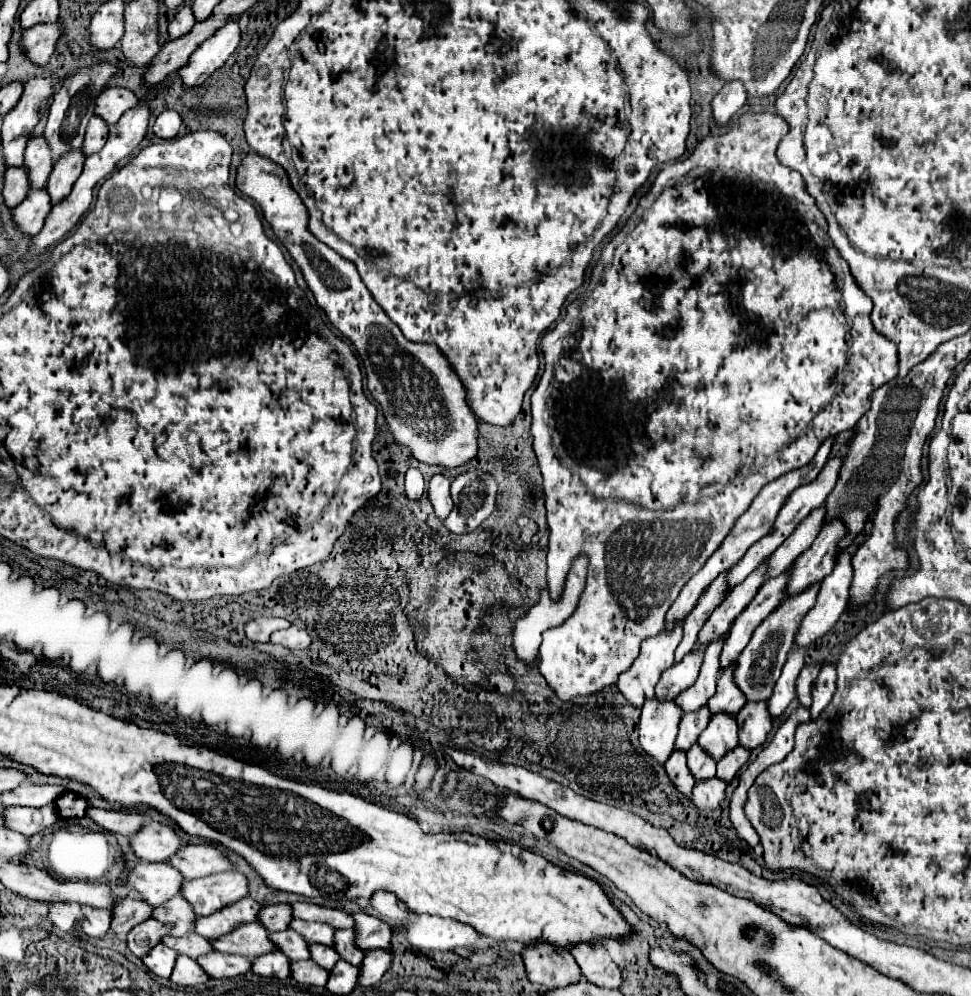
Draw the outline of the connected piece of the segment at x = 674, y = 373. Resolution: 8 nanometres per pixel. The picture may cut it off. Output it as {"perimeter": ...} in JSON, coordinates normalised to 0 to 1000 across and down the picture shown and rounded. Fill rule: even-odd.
{"perimeter":[[[767,113],[755,123],[751,134],[743,138],[726,138],[708,162],[681,170],[670,192],[656,208],[656,212],[662,212],[656,228],[652,218],[650,224],[629,242],[629,246],[633,246],[629,264],[625,260],[627,246],[621,250],[621,260],[611,268],[609,286],[605,288],[602,296],[590,302],[584,308],[582,320],[572,324],[557,340],[561,372],[547,397],[547,437],[555,471],[559,475],[563,525],[567,533],[563,553],[563,589],[567,599],[576,599],[592,559],[598,555],[607,559],[605,589],[598,597],[594,613],[584,621],[584,626],[561,634],[557,646],[555,674],[578,704],[586,704],[594,698],[611,698],[631,690],[637,678],[646,674],[646,670],[650,670],[650,666],[658,660],[660,646],[683,632],[685,615],[697,601],[708,581],[716,577],[720,569],[724,569],[726,561],[736,555],[738,549],[743,549],[745,541],[757,523],[771,511],[784,489],[817,471],[835,465],[835,459],[839,459],[846,445],[881,429],[885,419],[895,409],[895,397],[924,379],[924,348],[899,330],[895,320],[899,304],[895,296],[891,296],[881,280],[876,280],[874,268],[852,236],[852,222],[841,210],[839,202],[831,196],[825,176],[813,168],[806,168],[798,156],[798,150],[811,132],[813,126],[802,115]],[[633,397],[644,397],[644,403],[637,405],[642,407],[642,431],[635,435]]]}

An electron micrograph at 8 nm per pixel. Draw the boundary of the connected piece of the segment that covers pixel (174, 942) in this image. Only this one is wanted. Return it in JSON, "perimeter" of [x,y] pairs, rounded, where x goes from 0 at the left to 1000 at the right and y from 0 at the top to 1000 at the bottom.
{"perimeter":[[[203,937],[188,939],[188,941],[174,941],[172,939],[172,941],[166,943],[166,947],[184,955],[184,957],[188,957],[188,959],[195,959],[197,963],[203,963],[205,959],[213,959],[213,957],[219,955],[217,947],[213,943],[209,943],[207,939],[203,939]]]}

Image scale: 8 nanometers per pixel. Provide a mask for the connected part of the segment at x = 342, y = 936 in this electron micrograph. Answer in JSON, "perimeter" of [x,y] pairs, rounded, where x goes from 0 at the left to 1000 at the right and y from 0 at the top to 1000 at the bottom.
{"perimeter":[[[349,933],[349,935],[345,935],[345,947],[343,947],[343,951],[345,951],[345,955],[349,955],[349,961],[353,965],[370,971],[372,965],[374,965],[374,955],[366,951],[364,941],[366,941],[364,933]]]}

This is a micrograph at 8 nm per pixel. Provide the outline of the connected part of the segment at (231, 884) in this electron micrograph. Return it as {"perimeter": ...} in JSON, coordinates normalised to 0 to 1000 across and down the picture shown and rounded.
{"perimeter":[[[230,874],[191,885],[186,899],[197,907],[201,919],[217,919],[254,899],[254,883],[246,874]]]}

